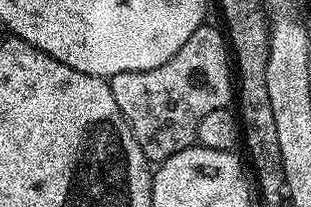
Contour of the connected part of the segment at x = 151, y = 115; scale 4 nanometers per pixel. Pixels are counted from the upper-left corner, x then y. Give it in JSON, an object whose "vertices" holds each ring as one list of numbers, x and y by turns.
{"vertices":[[208,22,201,23,200,28,186,38,186,46,182,46,170,62,145,72,123,72,111,77,110,83,114,102,118,102,118,110,122,110,124,121,130,126,144,157,150,162,165,160,196,144,198,122,202,122,210,110,222,110,233,103,234,72,230,67,229,41,220,28,211,28]]}

